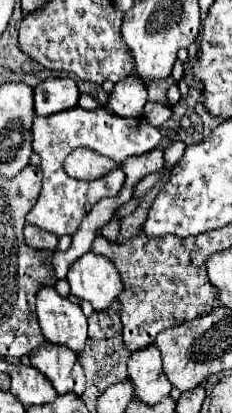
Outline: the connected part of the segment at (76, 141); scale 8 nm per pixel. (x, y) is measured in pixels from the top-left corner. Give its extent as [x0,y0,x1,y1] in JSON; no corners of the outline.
[25,106,161,236]

